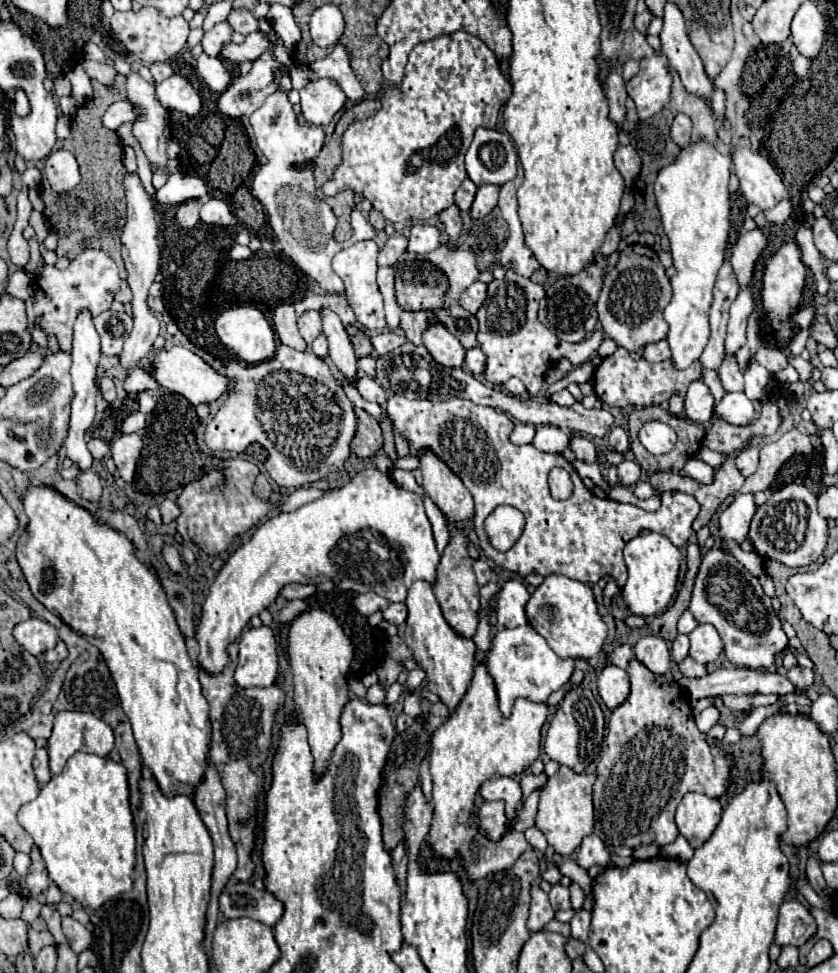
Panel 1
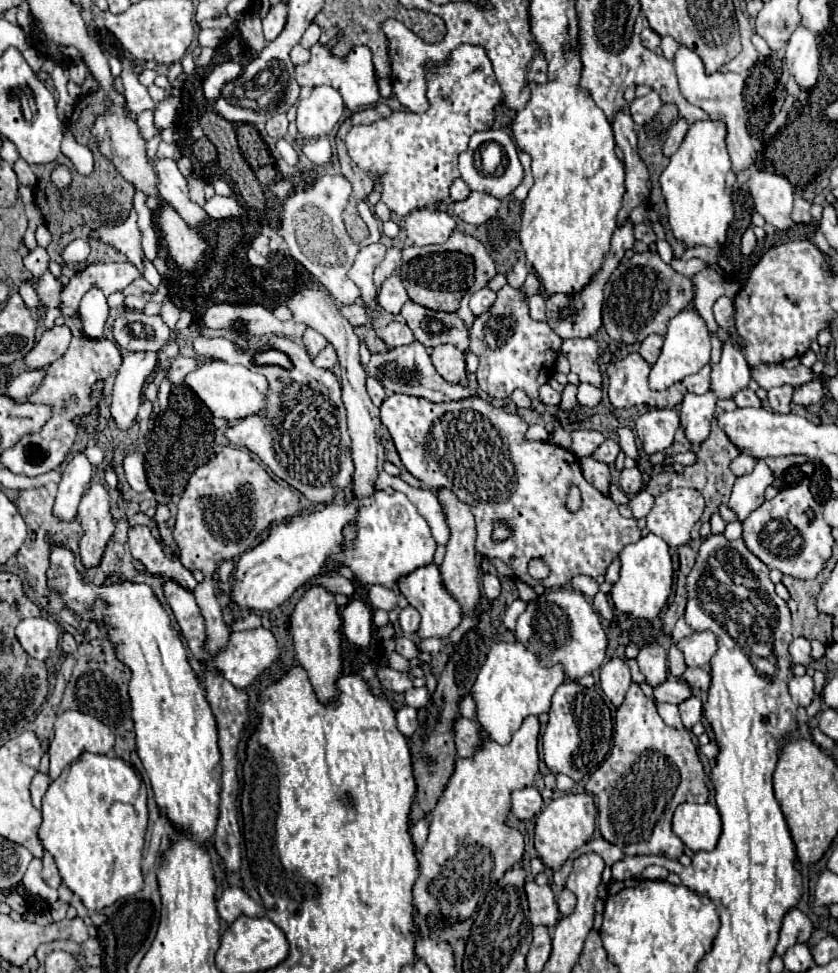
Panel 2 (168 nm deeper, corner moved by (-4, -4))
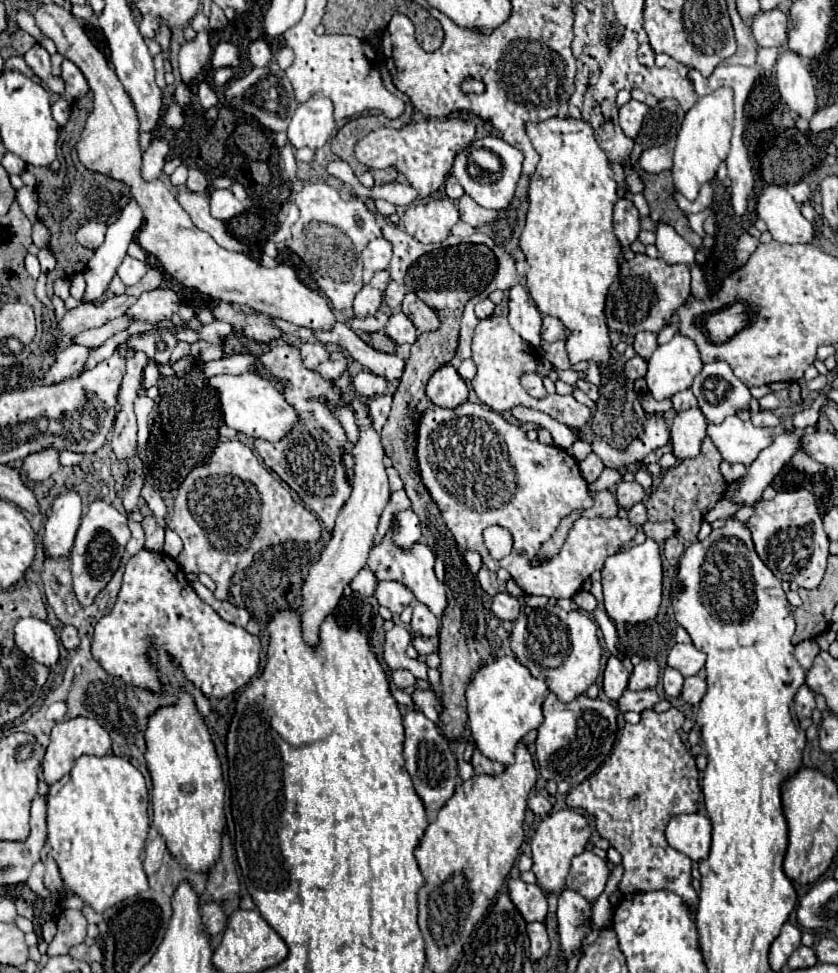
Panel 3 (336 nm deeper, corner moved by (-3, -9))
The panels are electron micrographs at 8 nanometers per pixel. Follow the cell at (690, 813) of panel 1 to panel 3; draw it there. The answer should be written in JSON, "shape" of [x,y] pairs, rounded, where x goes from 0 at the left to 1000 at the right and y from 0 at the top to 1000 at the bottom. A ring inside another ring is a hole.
{"shape":[[[815,837],[801,841],[794,853],[801,872],[815,876],[825,884],[841,884],[848,869],[848,843],[837,837]]]}

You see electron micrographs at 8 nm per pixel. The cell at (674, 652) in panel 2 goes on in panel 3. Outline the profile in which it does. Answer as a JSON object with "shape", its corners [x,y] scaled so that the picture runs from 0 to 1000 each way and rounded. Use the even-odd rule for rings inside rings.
{"shape":[[[794,687],[791,691],[791,709],[798,717],[808,717],[813,713],[813,705],[815,705],[815,695],[803,689],[803,687]]]}

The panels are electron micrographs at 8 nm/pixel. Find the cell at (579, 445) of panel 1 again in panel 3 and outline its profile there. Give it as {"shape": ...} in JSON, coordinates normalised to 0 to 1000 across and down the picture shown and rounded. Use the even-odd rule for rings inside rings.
{"shape":[[[720,504],[710,510],[708,522],[703,522],[698,526],[698,530],[700,532],[715,532],[715,530],[717,532],[732,532],[732,530],[736,530],[736,524],[739,524],[739,520],[736,520],[732,508],[727,504]]]}

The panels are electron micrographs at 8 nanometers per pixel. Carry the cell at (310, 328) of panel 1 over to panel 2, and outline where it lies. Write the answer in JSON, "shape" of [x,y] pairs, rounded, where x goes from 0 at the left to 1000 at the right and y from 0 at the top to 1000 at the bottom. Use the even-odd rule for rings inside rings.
{"shape":[[[368,336],[368,338],[363,340],[360,350],[363,350],[365,361],[370,363],[370,367],[377,367],[377,365],[379,365],[389,355],[391,355],[391,350],[389,350],[379,340],[375,340],[372,336]]]}

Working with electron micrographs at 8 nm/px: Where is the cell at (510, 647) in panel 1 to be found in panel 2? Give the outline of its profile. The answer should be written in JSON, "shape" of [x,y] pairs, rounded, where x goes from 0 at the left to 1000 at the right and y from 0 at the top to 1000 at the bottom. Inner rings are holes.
{"shape":[[[613,659],[613,661],[589,661],[580,673],[580,679],[570,692],[570,698],[568,702],[563,704],[563,712],[566,712],[566,718],[568,718],[568,725],[570,725],[570,743],[580,749],[582,757],[597,766],[606,766],[613,751],[621,749],[623,741],[630,737],[630,735],[644,735],[644,733],[652,733],[656,729],[656,718],[661,714],[661,710],[666,708],[666,704],[675,702],[675,692],[673,692],[673,686],[668,681],[659,683],[659,686],[652,686],[644,681],[644,675],[637,673],[635,669],[628,667],[628,663],[623,659]]]}

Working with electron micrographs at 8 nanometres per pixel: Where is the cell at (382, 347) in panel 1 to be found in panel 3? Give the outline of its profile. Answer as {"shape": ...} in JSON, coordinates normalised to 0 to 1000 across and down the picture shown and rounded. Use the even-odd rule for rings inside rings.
{"shape":[[[481,321],[469,323],[464,327],[464,333],[462,333],[459,339],[462,339],[464,347],[469,347],[476,356],[493,354],[498,349],[498,337],[493,335],[493,331]]]}

